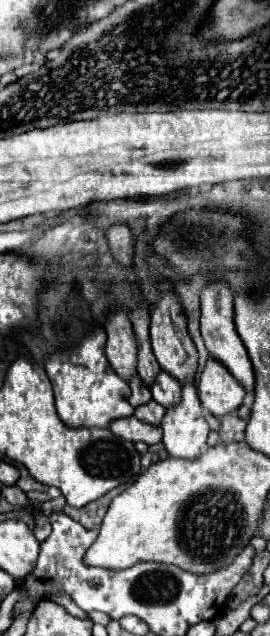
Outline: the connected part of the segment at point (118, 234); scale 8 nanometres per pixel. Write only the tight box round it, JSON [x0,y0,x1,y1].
[108,225,132,267]

